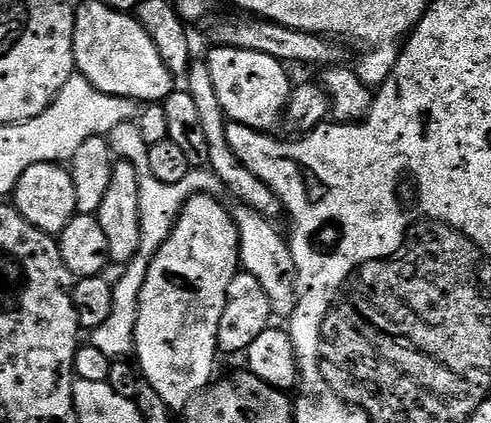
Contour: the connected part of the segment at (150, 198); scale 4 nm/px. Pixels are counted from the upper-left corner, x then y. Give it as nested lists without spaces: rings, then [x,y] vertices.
[[[136,120],[121,122],[107,136],[109,146],[113,148],[114,154],[122,161],[130,161],[137,168],[139,179],[139,227],[141,228],[141,242],[139,251],[124,266],[121,278],[116,278],[113,287],[113,310],[98,329],[92,330],[91,344],[99,347],[103,355],[111,359],[125,359],[134,352],[135,346],[133,336],[137,326],[137,308],[139,307],[139,295],[143,291],[143,283],[147,279],[147,271],[153,262],[153,256],[163,247],[163,243],[171,235],[173,224],[181,214],[181,208],[185,201],[191,199],[197,193],[212,193],[214,195],[222,192],[221,181],[208,168],[194,168],[180,183],[159,183],[155,175],[149,173],[147,167],[147,151],[149,144],[139,135],[139,127]]]

